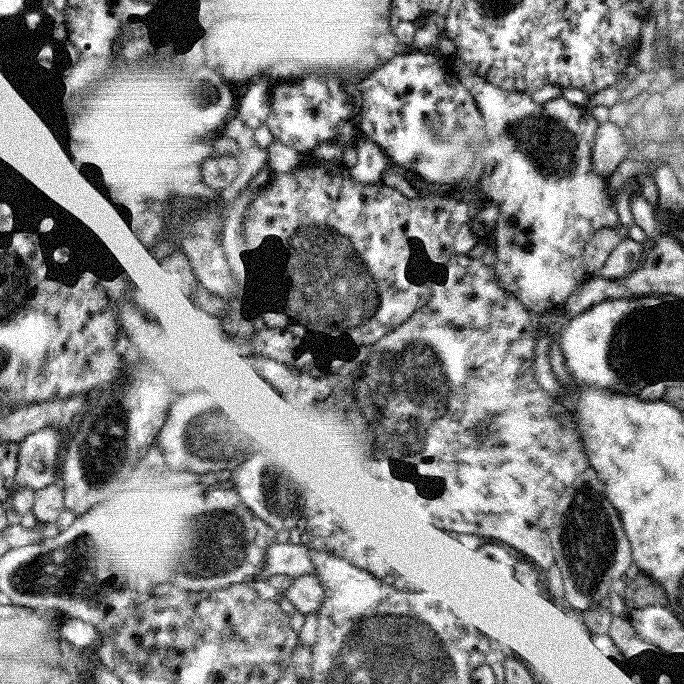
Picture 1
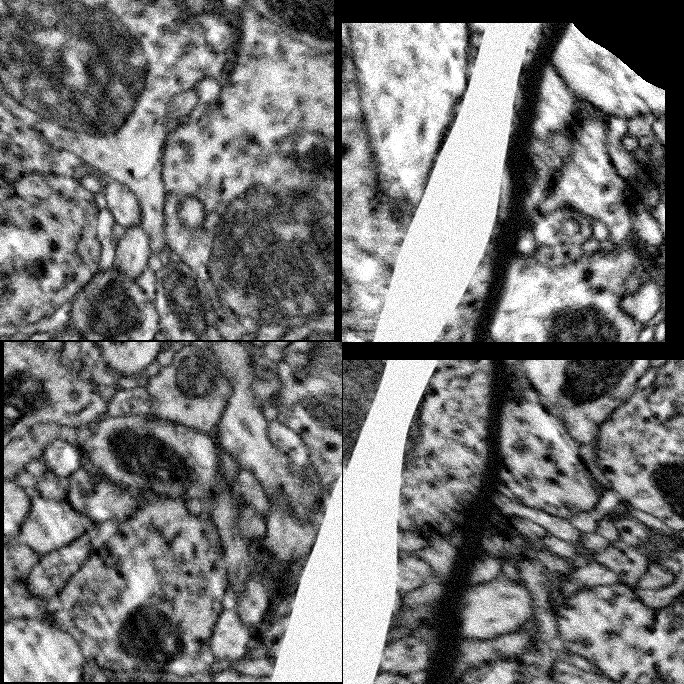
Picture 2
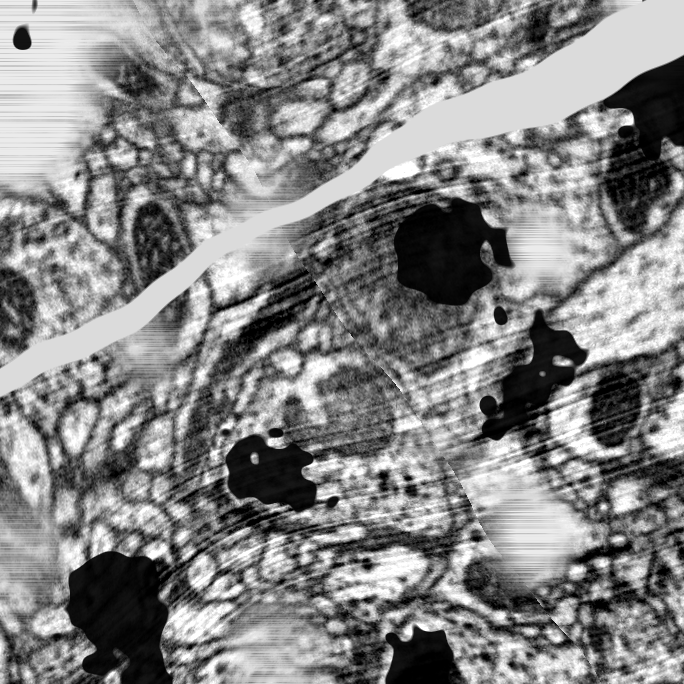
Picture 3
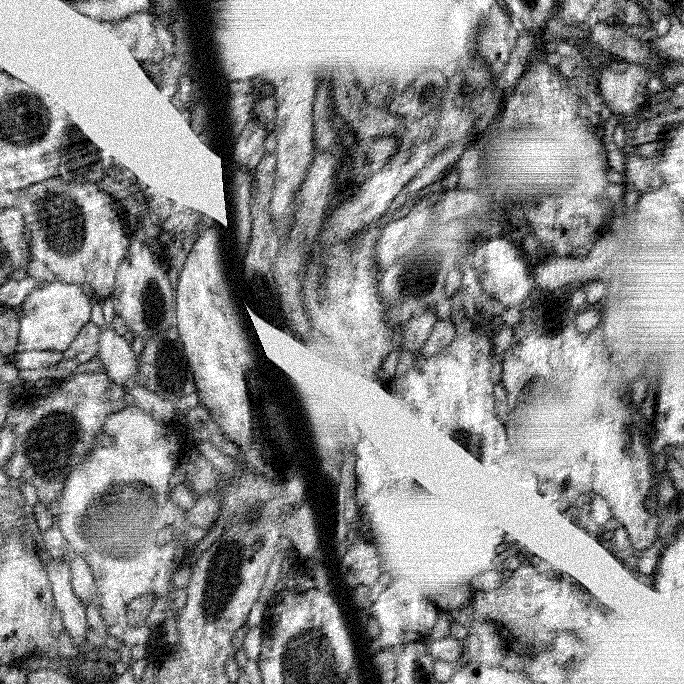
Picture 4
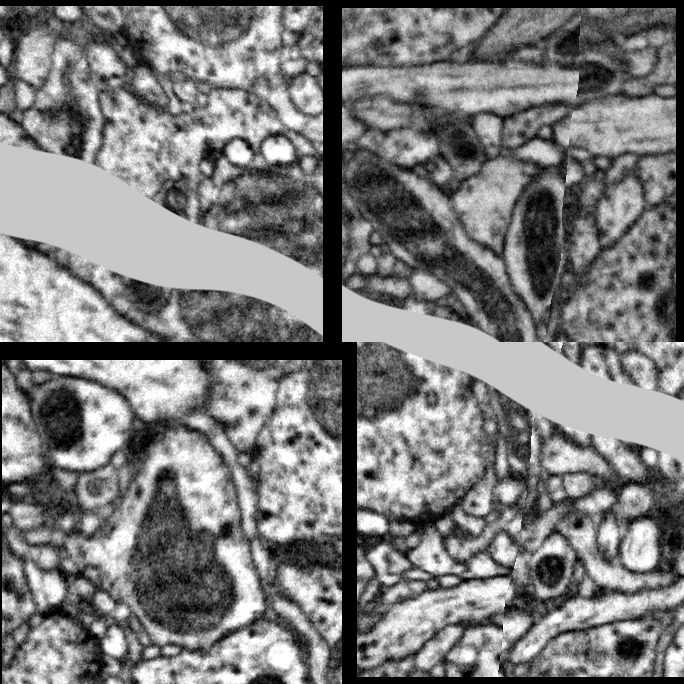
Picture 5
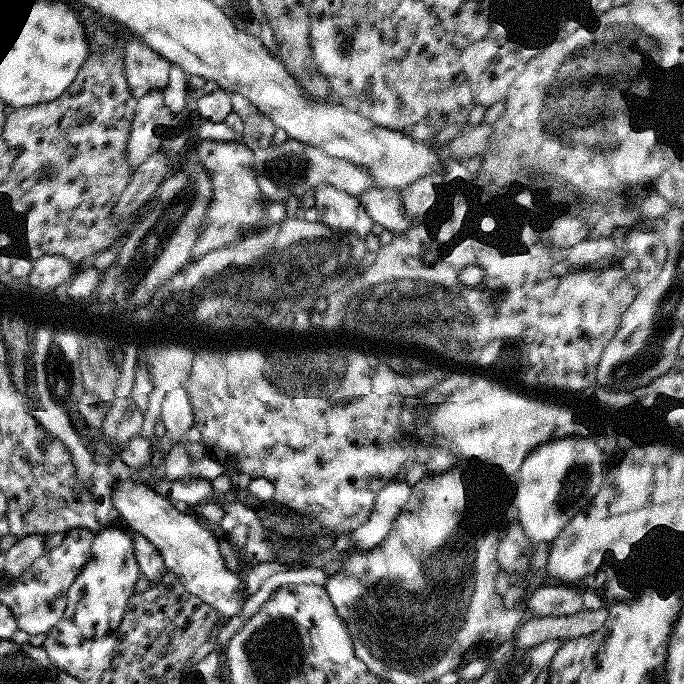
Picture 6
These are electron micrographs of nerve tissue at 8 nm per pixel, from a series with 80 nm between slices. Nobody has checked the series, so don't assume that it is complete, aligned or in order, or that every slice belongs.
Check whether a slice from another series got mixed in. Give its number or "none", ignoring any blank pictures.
4

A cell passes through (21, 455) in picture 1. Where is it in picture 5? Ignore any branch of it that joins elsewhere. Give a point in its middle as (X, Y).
(584, 247)

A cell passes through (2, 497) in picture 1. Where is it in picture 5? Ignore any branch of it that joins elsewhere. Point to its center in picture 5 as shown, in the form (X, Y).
(619, 206)

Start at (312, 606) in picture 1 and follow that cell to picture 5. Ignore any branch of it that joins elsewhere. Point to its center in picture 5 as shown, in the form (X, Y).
(306, 96)

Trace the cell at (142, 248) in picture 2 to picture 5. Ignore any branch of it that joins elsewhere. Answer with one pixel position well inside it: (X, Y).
(380, 113)

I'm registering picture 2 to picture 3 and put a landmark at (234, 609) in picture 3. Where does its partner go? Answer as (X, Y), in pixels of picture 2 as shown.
(517, 575)

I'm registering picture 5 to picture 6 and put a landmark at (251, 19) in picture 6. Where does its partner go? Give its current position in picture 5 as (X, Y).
(570, 41)

